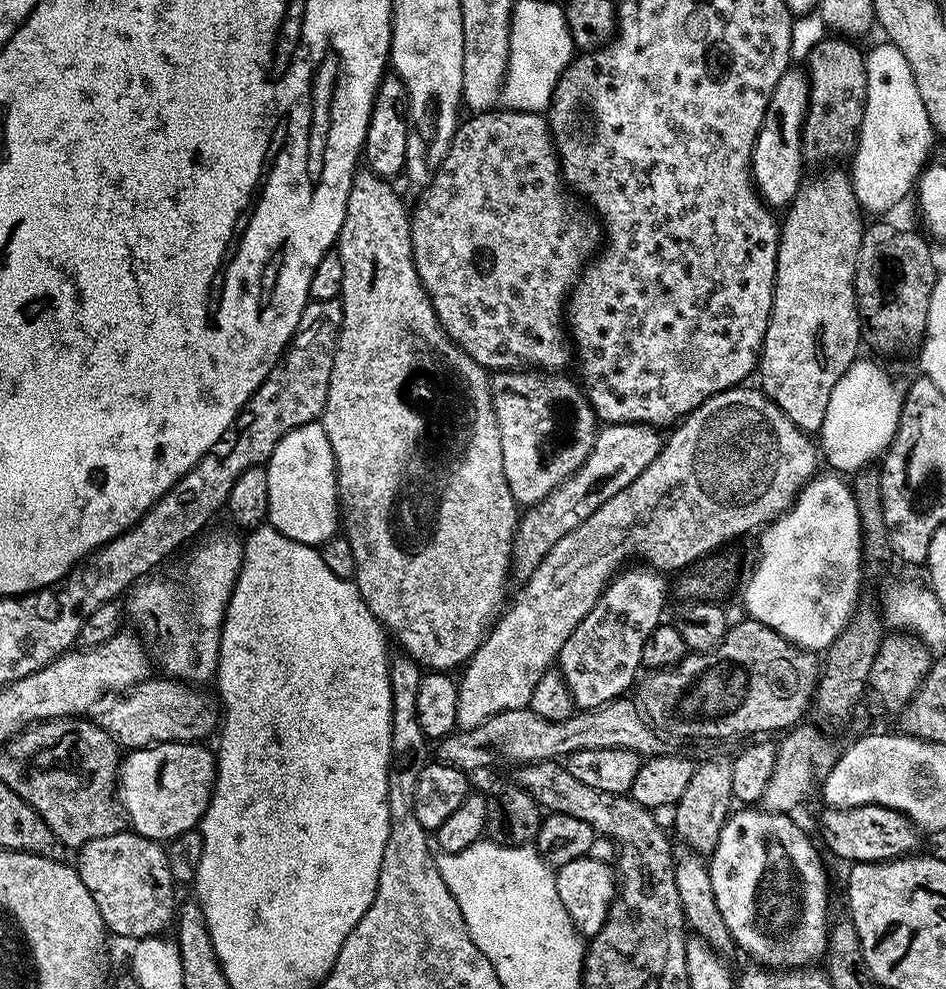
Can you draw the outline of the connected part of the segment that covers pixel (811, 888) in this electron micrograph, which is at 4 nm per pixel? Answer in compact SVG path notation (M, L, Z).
M736 810L729 816L722 826L722 834L718 838L718 846L710 854L709 870L710 882L713 883L714 898L717 900L718 910L721 911L722 921L726 922L735 947L749 956L749 961L769 970L804 970L809 966L825 959L828 950L828 930L830 915L828 916L828 876L820 865L820 856L816 853L808 836L792 821L793 817L779 812L765 812L763 810Z

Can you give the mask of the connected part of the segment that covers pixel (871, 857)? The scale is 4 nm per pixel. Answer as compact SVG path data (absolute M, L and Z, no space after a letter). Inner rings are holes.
M863 804L857 808L823 809L820 816L820 836L824 844L840 860L857 864L878 864L882 860L899 860L909 855L916 844L918 832L900 812L877 804Z

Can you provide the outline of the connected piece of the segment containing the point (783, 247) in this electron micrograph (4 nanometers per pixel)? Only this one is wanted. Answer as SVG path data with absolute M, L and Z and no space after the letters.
M847 171L824 172L813 180L805 179L783 215L784 220L782 216L779 225L780 245L772 313L766 326L764 347L760 349L758 384L764 395L778 405L794 426L816 434L823 424L831 388L858 359L856 351L862 348L860 309L856 307L856 259L866 224L860 221L862 209Z

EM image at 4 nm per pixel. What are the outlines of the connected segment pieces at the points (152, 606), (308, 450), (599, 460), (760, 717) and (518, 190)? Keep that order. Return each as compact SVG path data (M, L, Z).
M232 532L205 535L187 549L188 557L173 576L149 575L132 588L127 597L127 615L140 624L156 627L164 643L164 668L168 671L165 673L193 686L204 686L207 680L209 683L220 661L224 611L228 609L228 599L240 577L240 567L244 565L244 540Z
M318 422L298 426L290 430L274 446L274 454L268 459L268 481L270 482L270 510L267 523L299 544L322 546L337 535L341 523L340 506L336 499L336 462L334 450L330 448L330 438L326 438L326 430Z
M610 424L601 427L583 466L559 487L553 488L546 499L531 505L525 511L527 513L519 517L512 545L513 577L520 582L530 579L561 538L580 526L615 494L628 488L630 482L650 466L660 453L663 441L663 435L651 425Z
M744 618L741 624L733 623L729 627L728 633L716 648L708 652L693 652L667 670L649 671L648 677L639 681L638 704L648 723L665 737L677 736L680 740L728 740L735 732L740 736L752 736L748 738L759 737L756 736L759 732L780 734L797 727L813 707L816 684L822 675L821 665L816 659L813 653L796 647L774 629L757 620Z
M489 110L487 112L478 112L467 117L463 123L459 125L452 139L452 146L449 148L448 153L444 155L444 161L440 164L436 170L435 176L432 177L430 183L423 189L424 197L417 202L416 208L414 204L414 211L411 213L411 244L412 244L412 261L415 264L415 269L418 270L419 280L423 284L423 288L427 292L427 296L431 300L431 304L434 306L435 314L440 320L440 324L447 334L456 344L459 345L464 352L470 354L472 358L484 368L491 371L515 371L515 370L528 370L535 368L538 370L558 370L564 360L558 356L558 349L562 346L562 328L564 330L563 312L566 304L567 296L570 294L572 288L575 287L576 281L580 277L580 273L583 272L589 258L597 253L599 249L599 242L602 242L602 232L598 225L598 220L595 215L587 207L579 208L576 204L567 204L564 201L564 196L560 193L562 189L562 177L560 174L560 160L556 157L556 150L552 143L552 132L548 129L547 119L541 113L538 112L517 112L515 110Z

